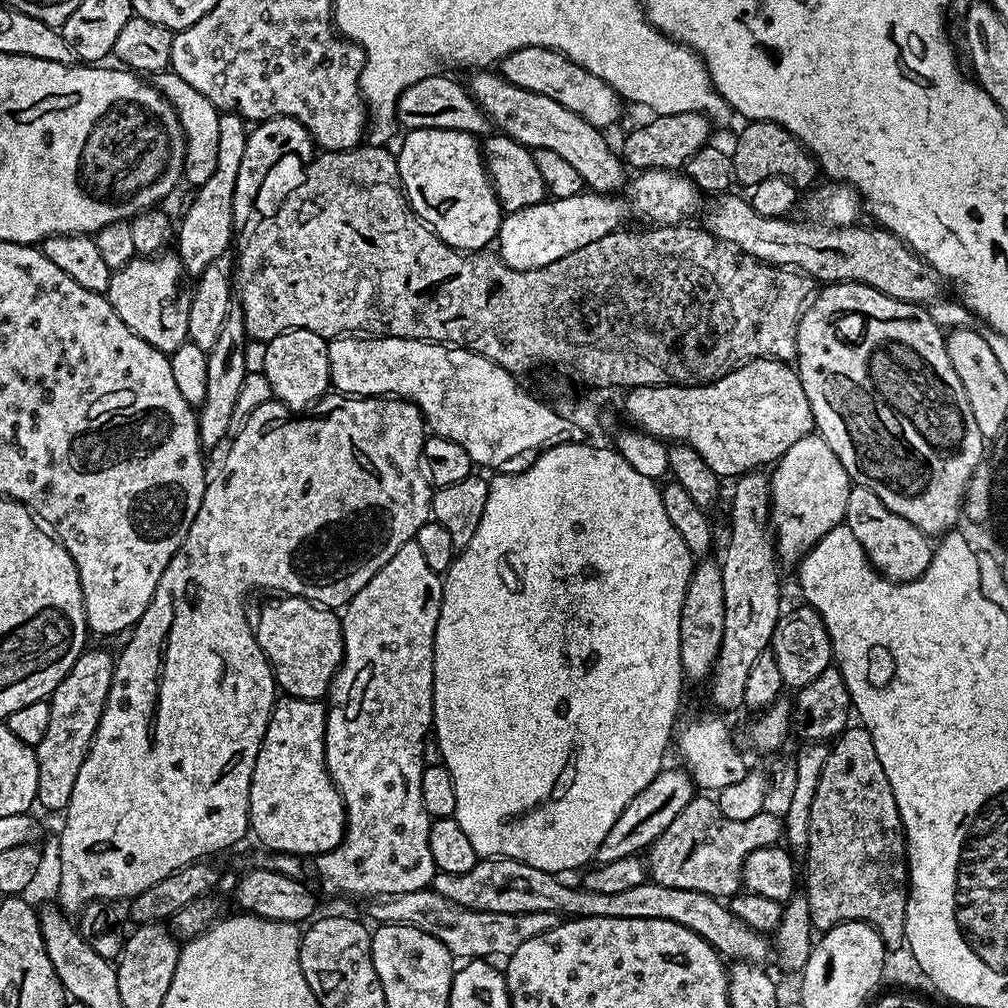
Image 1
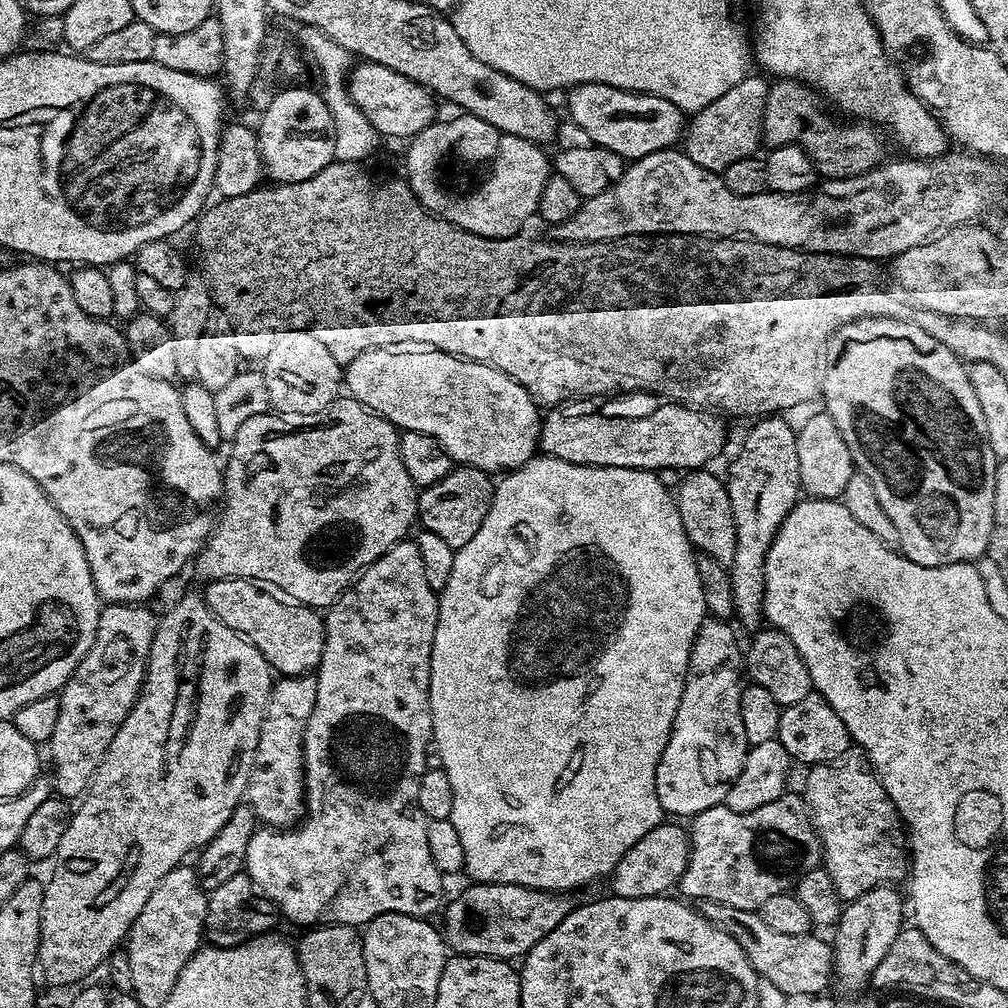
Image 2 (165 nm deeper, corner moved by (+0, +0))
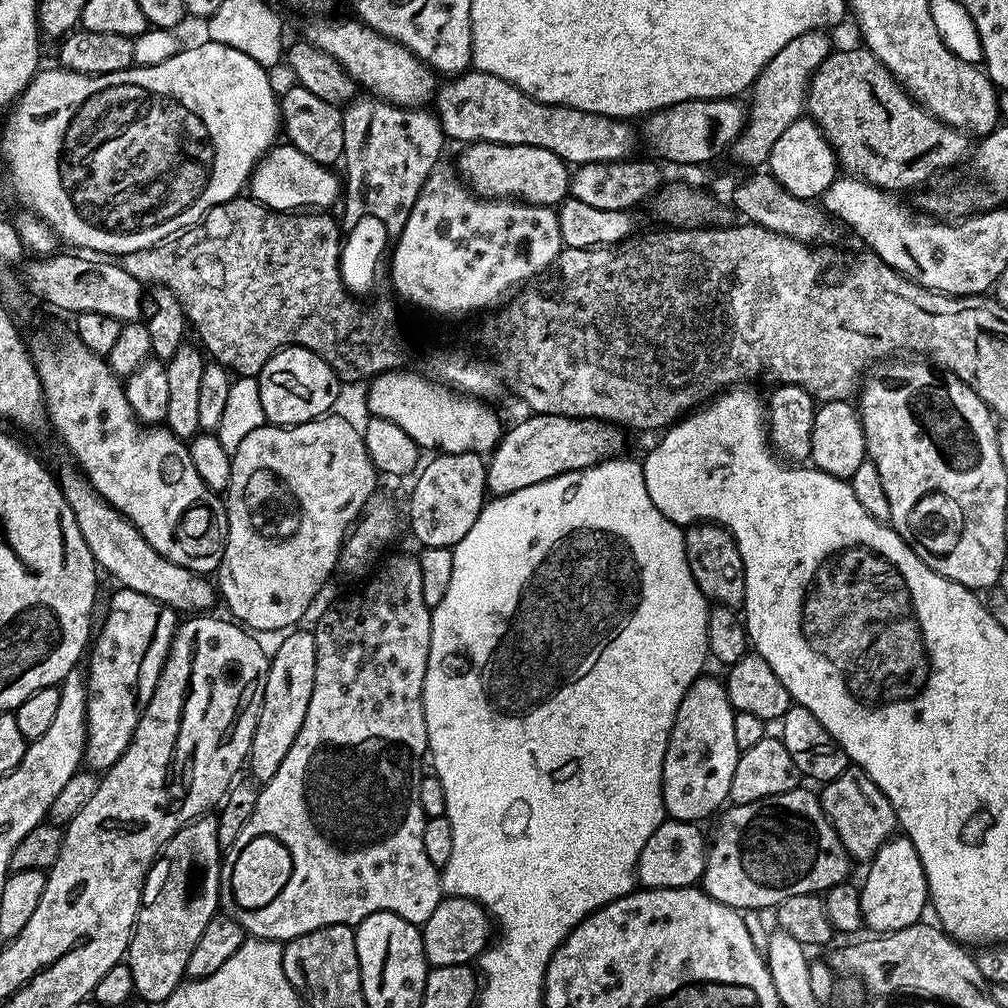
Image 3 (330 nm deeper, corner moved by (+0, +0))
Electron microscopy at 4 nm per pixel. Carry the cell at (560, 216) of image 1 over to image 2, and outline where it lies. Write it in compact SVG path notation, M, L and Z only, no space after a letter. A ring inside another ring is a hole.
M664 148L631 161L619 180L602 190L602 194L587 197L579 210L561 224L555 225L555 239L574 244L593 244L603 240L621 240L624 236L645 234L683 234L709 238L740 238L760 240L783 248L798 248L805 252L834 252L837 256L864 256L877 262L902 254L910 246L924 244L950 228L971 224L992 204L1000 188L1000 172L991 159L969 154L964 150L945 151L928 158L903 158L881 163L866 174L845 180L817 182L805 192L786 194L767 190L749 196L730 194L717 173L706 170L685 156L683 151Z

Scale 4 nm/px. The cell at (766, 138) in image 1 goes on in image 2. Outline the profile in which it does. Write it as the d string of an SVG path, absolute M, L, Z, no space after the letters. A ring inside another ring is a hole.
M777 79L766 94L760 127L763 143L768 144L769 149L787 144L800 145L824 180L845 180L861 176L885 159L884 144L871 123L835 120L831 111L823 112L816 105L816 100L818 101L817 93L807 84L801 84L799 80Z

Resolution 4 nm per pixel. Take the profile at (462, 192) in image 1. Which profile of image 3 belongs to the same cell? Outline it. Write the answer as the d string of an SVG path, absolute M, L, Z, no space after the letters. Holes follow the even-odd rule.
M472 142L461 154L460 160L464 163L463 175L467 183L481 197L484 198L515 198L529 204L547 204L559 206L564 203L570 192L570 168L558 154L550 154L550 150L542 150L542 146L510 146L509 144L495 144L494 142Z

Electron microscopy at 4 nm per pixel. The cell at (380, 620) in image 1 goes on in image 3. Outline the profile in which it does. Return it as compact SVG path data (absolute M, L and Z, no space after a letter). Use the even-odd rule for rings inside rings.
M415 555L392 556L382 564L371 573L372 581L361 592L356 592L353 596L338 601L333 608L326 609L321 614L320 621L314 625L318 658L314 670L314 694L310 694L306 722L302 722L302 730L298 730L294 746L290 746L286 758L282 758L278 774L263 781L254 814L246 818L246 826L238 830L238 838L234 838L234 842L223 853L220 865L220 903L223 911L240 923L249 937L287 942L331 924L358 925L375 912L393 912L398 914L398 918L406 918L406 922L423 926L430 914L434 914L434 906L438 906L442 899L441 873L434 866L434 862L426 858L426 846L422 846L422 830L426 817L419 801L422 777L420 763L423 760L425 763L428 752L424 679L430 654L432 609L426 606L426 598L422 598L422 570Z

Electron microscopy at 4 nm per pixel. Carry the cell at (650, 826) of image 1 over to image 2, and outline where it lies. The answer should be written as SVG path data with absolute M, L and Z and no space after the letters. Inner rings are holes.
M472 882L469 885L453 900L451 897L442 912L445 945L462 956L489 956L509 962L515 961L515 956L522 958L535 944L542 942L562 918L570 915L574 907L571 895L543 892L541 888L527 888L525 884Z

